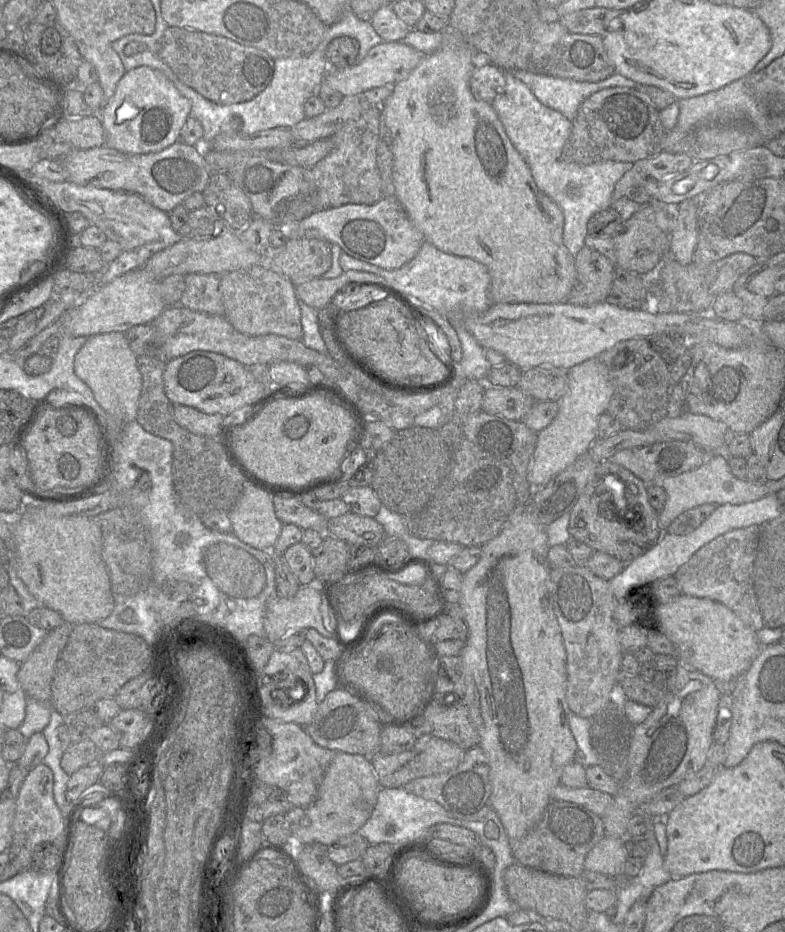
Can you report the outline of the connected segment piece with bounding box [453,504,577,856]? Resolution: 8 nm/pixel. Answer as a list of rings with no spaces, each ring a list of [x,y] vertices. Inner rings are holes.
[[[527,504],[526,509],[518,510],[518,512],[514,512],[507,519],[502,530],[496,537],[494,537],[493,539],[491,539],[490,541],[485,543],[483,546],[481,546],[481,557],[480,557],[479,561],[470,570],[468,570],[464,574],[462,574],[462,586],[461,586],[461,590],[460,590],[460,599],[459,599],[458,605],[453,605],[453,607],[459,607],[459,609],[462,613],[463,620],[465,621],[466,626],[467,626],[466,643],[459,654],[459,656],[461,658],[461,662],[462,662],[462,669],[463,669],[464,683],[465,683],[465,694],[463,696],[463,703],[465,704],[465,706],[469,712],[470,721],[472,722],[473,726],[476,728],[476,730],[479,733],[479,736],[480,736],[479,746],[483,749],[483,751],[485,752],[485,754],[488,758],[489,769],[490,769],[490,772],[489,772],[490,783],[492,785],[492,793],[488,800],[488,805],[490,807],[492,807],[494,809],[494,811],[497,813],[497,815],[499,816],[499,818],[506,830],[506,833],[507,833],[510,843],[511,843],[513,856],[514,856],[514,843],[516,843],[522,837],[524,837],[538,823],[545,808],[552,801],[552,799],[551,799],[552,790],[557,785],[561,784],[560,778],[561,778],[563,768],[567,764],[569,764],[575,760],[575,754],[576,754],[576,749],[577,749],[577,743],[571,732],[571,729],[569,727],[569,721],[568,721],[568,716],[569,716],[571,710],[569,708],[569,705],[567,704],[567,699],[566,699],[566,686],[567,686],[566,651],[565,651],[565,646],[564,646],[564,642],[563,642],[561,629],[558,624],[556,615],[554,613],[552,604],[550,602],[550,571],[551,571],[551,568],[550,568],[550,565],[547,560],[547,554],[548,554],[549,548],[550,547],[548,544],[548,537],[545,532],[545,527],[536,521],[534,516],[530,513],[530,511],[528,509],[528,504]]]

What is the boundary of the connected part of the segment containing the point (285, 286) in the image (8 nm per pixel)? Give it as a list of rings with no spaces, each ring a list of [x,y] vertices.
[[[267,263],[220,275],[224,316],[239,332],[251,336],[275,334],[301,340],[303,332],[295,285]]]

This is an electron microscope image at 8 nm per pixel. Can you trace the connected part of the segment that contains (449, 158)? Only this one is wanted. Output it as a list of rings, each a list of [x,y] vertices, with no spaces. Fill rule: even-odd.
[[[450,26],[446,30],[438,32],[443,32],[445,35],[443,46],[435,52],[426,54],[407,78],[395,83],[390,96],[382,104],[383,122],[391,135],[391,150],[394,156],[392,176],[395,197],[407,212],[413,225],[422,233],[425,242],[431,243],[444,253],[471,258],[486,266],[490,274],[490,305],[491,303],[548,304],[566,302],[575,283],[576,268],[575,256],[563,243],[564,216],[562,210],[536,185],[528,164],[507,136],[492,105],[476,99],[472,94],[469,80],[476,66],[473,48],[457,30]]]

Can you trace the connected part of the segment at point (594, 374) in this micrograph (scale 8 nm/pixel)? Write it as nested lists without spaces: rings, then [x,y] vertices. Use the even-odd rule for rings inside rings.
[[[596,357],[573,366],[566,373],[567,388],[558,401],[558,413],[546,428],[537,433],[536,446],[527,475],[534,489],[543,487],[588,451],[597,439],[599,416],[606,412],[609,401],[615,394],[607,367]]]

